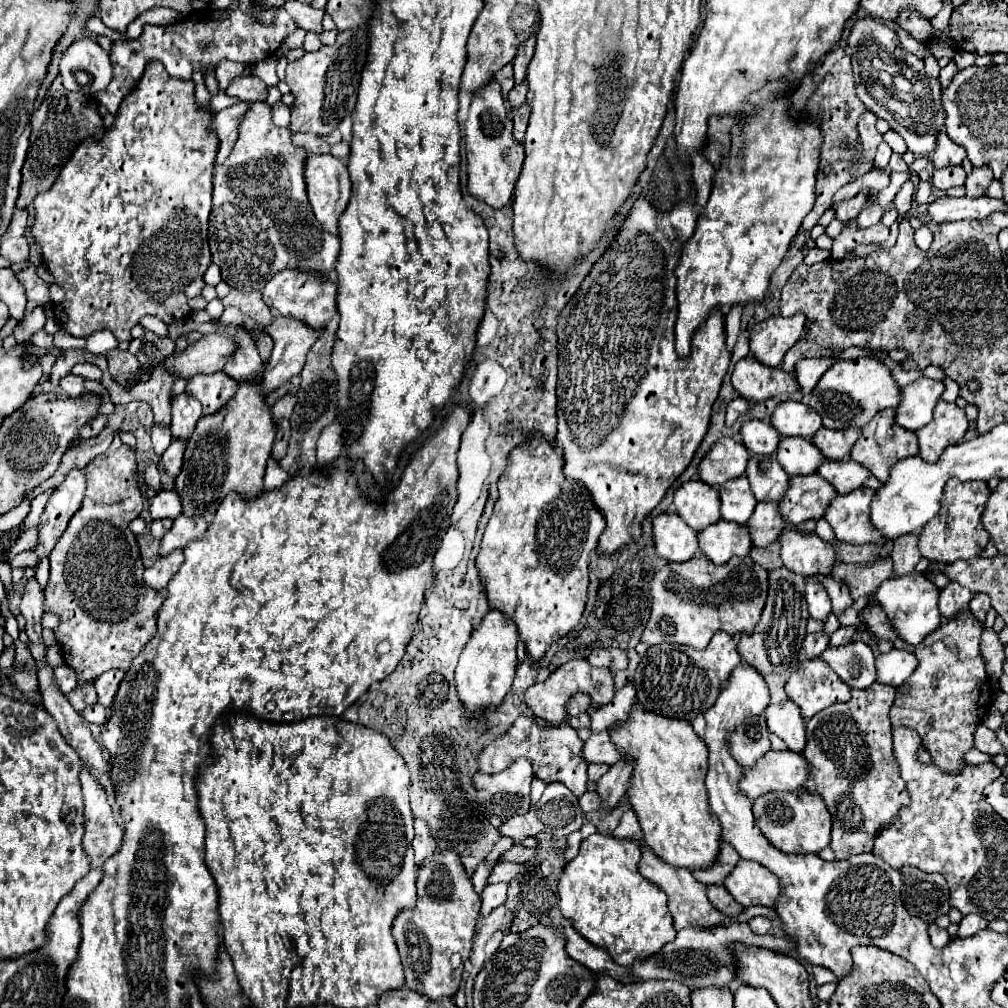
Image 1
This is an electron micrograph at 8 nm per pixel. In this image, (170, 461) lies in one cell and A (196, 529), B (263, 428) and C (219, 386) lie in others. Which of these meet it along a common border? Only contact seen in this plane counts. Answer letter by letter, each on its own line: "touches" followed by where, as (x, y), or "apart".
A: apart
B: touches (183, 458)
C: apart

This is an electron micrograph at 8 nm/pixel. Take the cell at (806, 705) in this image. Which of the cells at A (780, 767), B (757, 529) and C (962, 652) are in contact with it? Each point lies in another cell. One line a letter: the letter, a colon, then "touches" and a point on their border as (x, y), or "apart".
A: apart
B: apart
C: apart

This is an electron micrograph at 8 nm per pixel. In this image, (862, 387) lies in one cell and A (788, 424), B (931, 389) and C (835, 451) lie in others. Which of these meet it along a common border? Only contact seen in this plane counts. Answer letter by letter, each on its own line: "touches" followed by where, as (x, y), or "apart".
A: touches (816, 412)
B: touches (900, 399)
C: touches (840, 428)

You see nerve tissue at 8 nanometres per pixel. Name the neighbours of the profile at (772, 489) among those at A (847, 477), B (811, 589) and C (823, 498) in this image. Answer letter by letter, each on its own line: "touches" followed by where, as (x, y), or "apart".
A: apart
B: apart
C: touches (785, 490)

